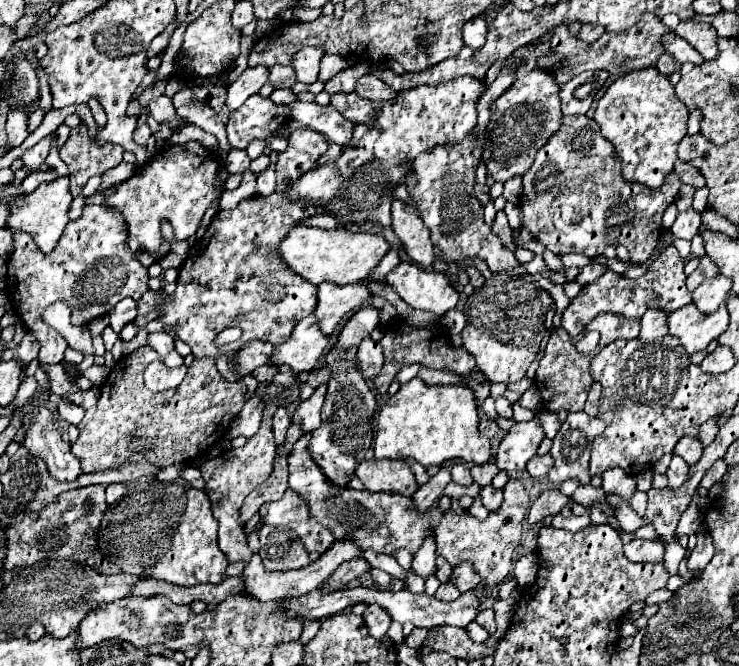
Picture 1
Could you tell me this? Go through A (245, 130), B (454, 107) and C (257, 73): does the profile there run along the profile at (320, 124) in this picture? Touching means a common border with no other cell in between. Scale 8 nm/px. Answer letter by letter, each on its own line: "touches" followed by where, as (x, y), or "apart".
A: touches (289, 113)
B: touches (351, 136)
C: apart

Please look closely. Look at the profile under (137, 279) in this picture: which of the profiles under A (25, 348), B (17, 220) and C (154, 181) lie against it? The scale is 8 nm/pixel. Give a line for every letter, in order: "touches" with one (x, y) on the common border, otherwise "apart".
A: touches (37, 342)
B: touches (36, 244)
C: touches (127, 237)

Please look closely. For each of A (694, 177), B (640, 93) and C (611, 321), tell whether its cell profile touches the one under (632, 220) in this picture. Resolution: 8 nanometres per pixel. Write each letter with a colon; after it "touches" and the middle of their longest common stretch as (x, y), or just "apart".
A: touches (679, 176)
B: touches (614, 149)
C: apart

